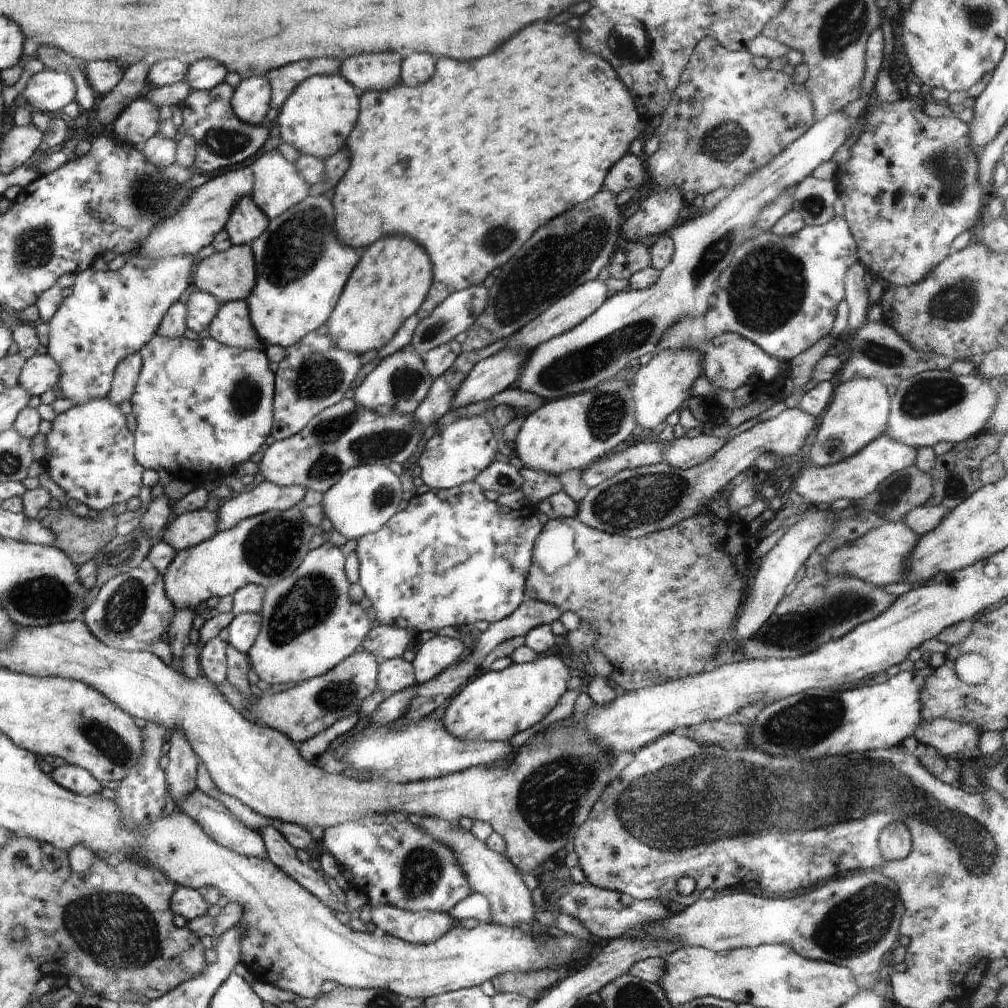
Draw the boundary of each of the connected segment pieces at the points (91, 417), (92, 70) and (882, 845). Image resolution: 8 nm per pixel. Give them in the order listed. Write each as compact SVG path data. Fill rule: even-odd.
M108 397L85 402L84 405L72 405L66 412L60 413L54 420L51 431L46 435L46 449L42 463L50 478L68 494L90 509L98 512L112 508L113 504L126 504L140 494L144 467L134 458L134 436L126 428L124 414L120 412Z
M113 60L88 61L86 81L98 98L107 95L120 82L126 67Z
M899 820L885 826L879 836L879 849L884 862L903 861L912 850L908 827Z

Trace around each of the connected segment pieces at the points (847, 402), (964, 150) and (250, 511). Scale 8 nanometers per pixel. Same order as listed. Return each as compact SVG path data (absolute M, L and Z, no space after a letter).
M860 377L842 382L833 391L831 403L820 417L804 453L821 467L844 461L886 431L890 407L891 396L880 380Z
M869 98L866 109L860 114L859 122L862 132L858 140L850 149L850 159L836 173L836 180L839 187L838 195L844 203L845 221L850 227L850 232L857 244L857 253L860 262L868 266L870 273L875 278L884 278L886 285L910 286L918 284L933 268L936 268L950 253L954 238L961 232L969 230L974 226L983 214L983 205L986 194L981 190L977 181L978 161L976 152L971 149L970 129L957 116L930 117L923 111L923 105L912 98L901 99L894 102L879 102L877 98Z
M268 481L261 482L251 492L240 494L221 503L217 510L218 531L230 530L240 521L257 517L268 511L284 512L303 502L306 489L300 485L281 487Z

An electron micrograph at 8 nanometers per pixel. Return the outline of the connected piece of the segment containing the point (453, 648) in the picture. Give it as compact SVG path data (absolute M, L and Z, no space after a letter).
M436 634L427 642L421 642L418 653L411 662L415 680L419 684L436 678L443 670L459 663L464 652L464 642Z

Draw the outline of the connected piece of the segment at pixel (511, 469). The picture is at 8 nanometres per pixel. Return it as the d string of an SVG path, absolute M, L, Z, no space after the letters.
M492 461L475 478L476 484L482 487L482 490L494 490L501 494L512 494L518 489L523 488L524 479L521 471L512 464L502 461Z

